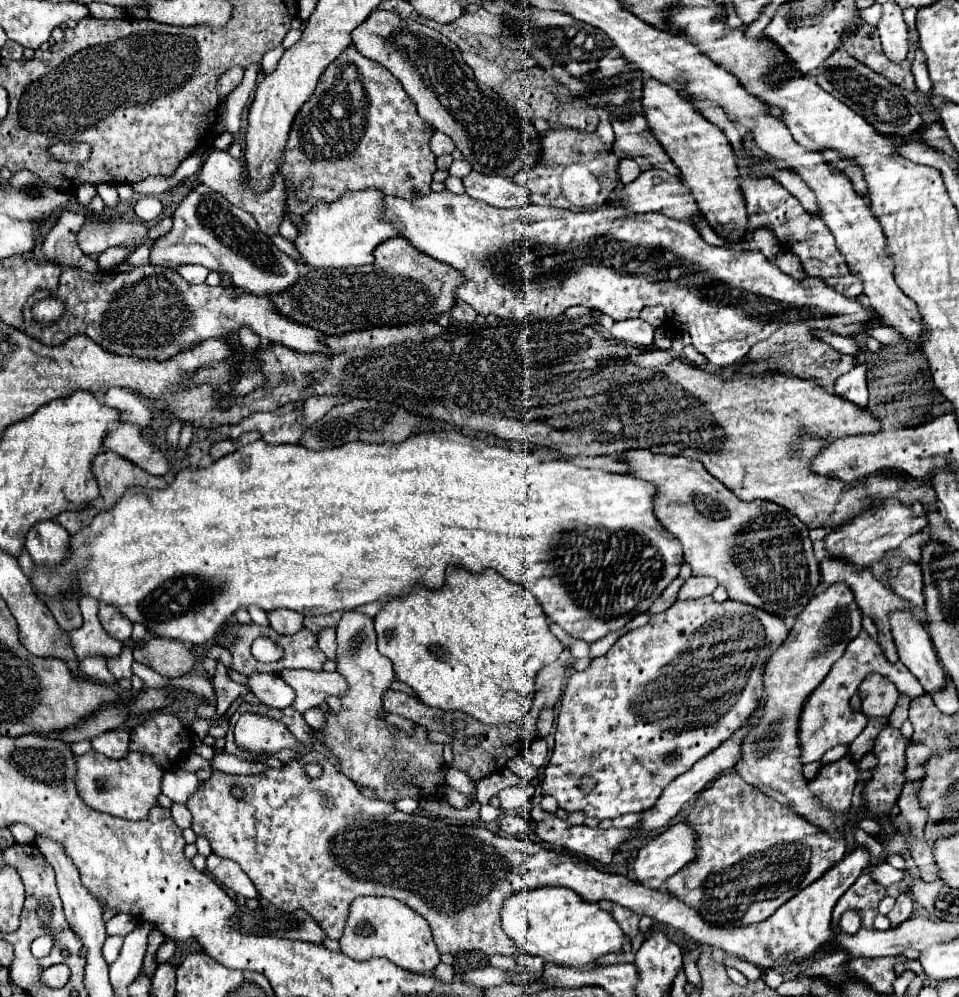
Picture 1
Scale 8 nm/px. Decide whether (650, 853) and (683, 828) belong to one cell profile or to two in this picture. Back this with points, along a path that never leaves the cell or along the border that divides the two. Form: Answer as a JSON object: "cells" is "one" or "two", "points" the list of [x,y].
{"cells":"one","points":[[659,851]]}

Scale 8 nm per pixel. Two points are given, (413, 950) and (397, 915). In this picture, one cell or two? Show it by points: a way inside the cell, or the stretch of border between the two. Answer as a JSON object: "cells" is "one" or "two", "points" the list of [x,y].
{"cells":"one","points":[[406,940],[406,929]]}

